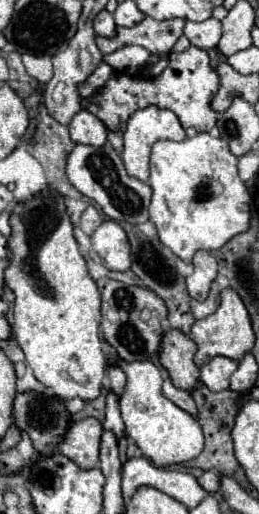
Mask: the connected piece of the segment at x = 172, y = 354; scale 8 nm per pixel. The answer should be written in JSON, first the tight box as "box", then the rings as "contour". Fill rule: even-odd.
{"box":[160,331,200,391],"contour":[[[166,331],[166,339],[162,339],[160,363],[170,371],[170,379],[178,389],[192,391],[198,383],[200,369],[194,363],[196,343],[182,335],[182,331]]]}

